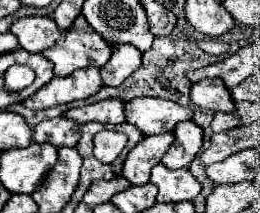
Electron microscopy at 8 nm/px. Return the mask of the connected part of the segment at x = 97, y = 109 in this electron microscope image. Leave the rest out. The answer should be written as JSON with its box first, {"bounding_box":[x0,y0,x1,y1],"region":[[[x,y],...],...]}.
{"bounding_box":[66,99,126,125],"region":[[[106,99],[106,101],[92,103],[92,105],[68,109],[66,117],[78,121],[80,125],[84,125],[88,121],[98,121],[98,123],[122,123],[122,121],[126,121],[124,119],[124,103],[118,99]]]}

